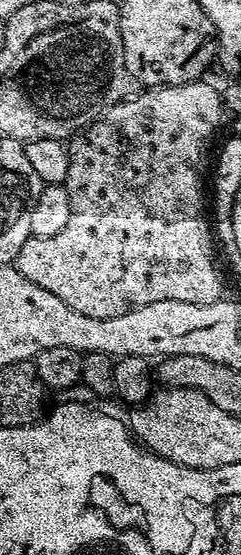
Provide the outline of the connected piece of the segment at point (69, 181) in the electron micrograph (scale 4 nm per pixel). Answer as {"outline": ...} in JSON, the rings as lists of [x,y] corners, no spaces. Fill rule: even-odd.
{"outline":[[[206,79],[180,83],[179,85],[155,85],[143,88],[142,93],[130,97],[127,101],[118,101],[102,118],[91,120],[69,142],[68,173],[64,182],[68,191],[68,223],[56,235],[47,237],[29,237],[20,247],[16,267],[36,287],[44,287],[44,291],[52,291],[56,299],[64,299],[72,311],[80,311],[80,315],[92,315],[92,319],[112,319],[116,315],[124,315],[136,307],[144,307],[144,303],[160,303],[160,299],[180,299],[180,303],[212,303],[223,300],[222,277],[218,274],[216,257],[216,241],[212,236],[212,225],[208,220],[208,201],[202,198],[202,164],[206,161],[206,152],[210,149],[210,140],[224,118],[224,106],[221,92],[206,82]]]}

